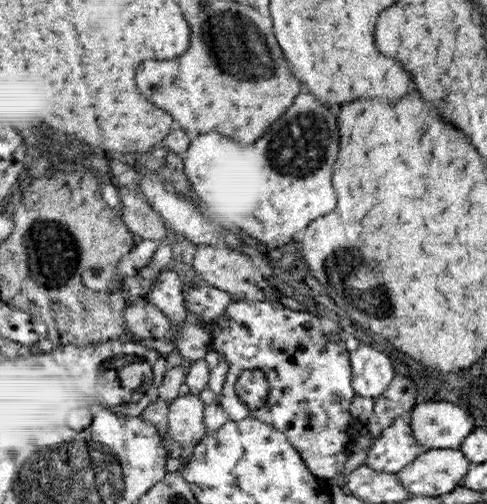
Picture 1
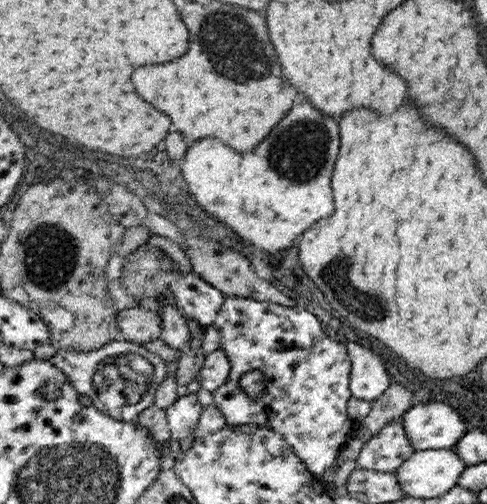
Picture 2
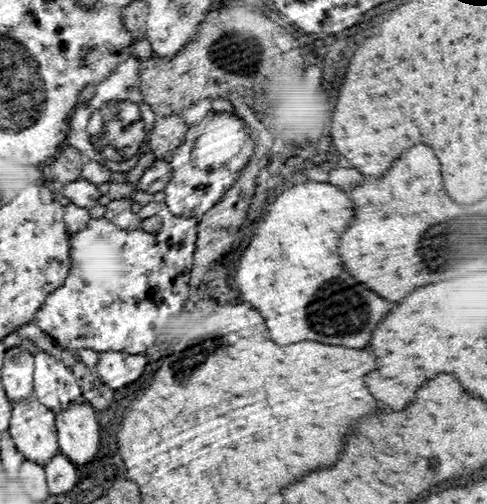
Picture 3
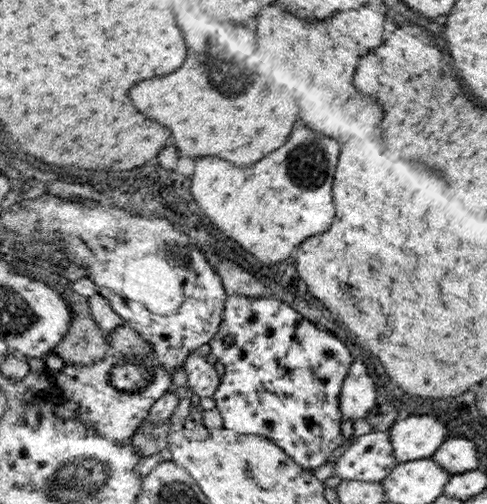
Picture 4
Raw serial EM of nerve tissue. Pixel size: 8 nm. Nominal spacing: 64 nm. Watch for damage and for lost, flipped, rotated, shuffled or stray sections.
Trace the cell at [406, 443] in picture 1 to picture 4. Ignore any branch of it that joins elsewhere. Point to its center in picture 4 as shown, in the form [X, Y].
[370, 458]

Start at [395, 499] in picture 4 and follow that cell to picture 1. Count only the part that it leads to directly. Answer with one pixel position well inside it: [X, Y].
[435, 473]

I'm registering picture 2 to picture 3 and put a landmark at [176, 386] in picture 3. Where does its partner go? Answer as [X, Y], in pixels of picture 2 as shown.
[383, 319]

